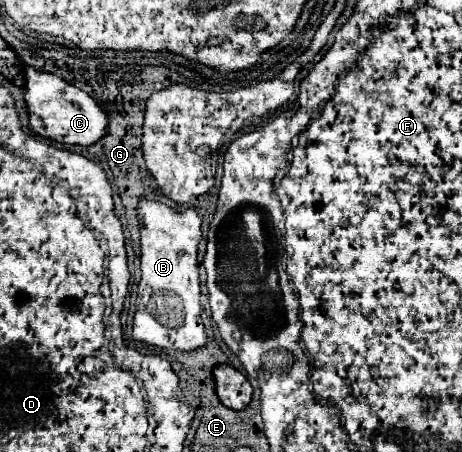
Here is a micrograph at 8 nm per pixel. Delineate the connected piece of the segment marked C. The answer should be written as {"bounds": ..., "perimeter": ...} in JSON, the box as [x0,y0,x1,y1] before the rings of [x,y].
{"bounds":[24,67,108,145],"perimeter":[[[24,67],[24,101],[30,129],[46,139],[64,145],[92,145],[106,133],[108,119],[102,107],[88,93],[76,89],[54,73]]]}

